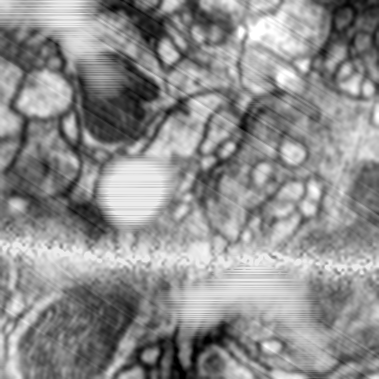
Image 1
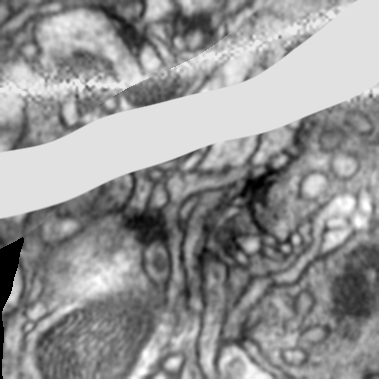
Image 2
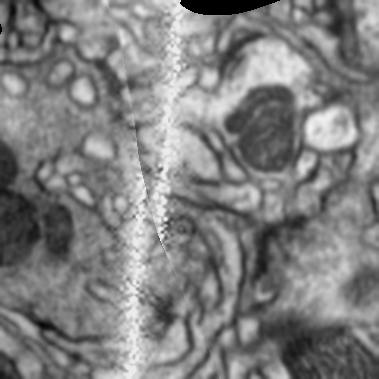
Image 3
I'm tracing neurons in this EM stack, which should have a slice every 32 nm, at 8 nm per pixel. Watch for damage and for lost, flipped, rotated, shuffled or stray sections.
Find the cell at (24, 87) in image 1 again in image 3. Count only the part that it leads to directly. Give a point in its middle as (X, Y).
(333, 129)

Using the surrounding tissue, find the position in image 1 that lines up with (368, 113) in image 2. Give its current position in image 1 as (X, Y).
(315, 97)

